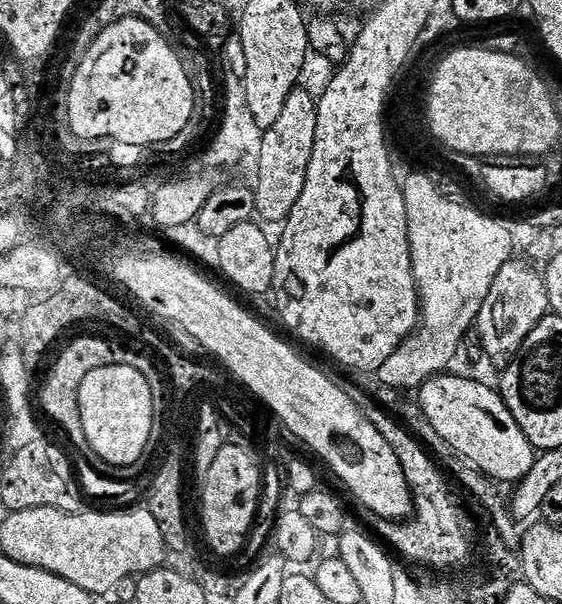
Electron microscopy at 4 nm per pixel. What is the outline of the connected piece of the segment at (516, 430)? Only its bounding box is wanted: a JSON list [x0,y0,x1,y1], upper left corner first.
[419,374,535,486]

